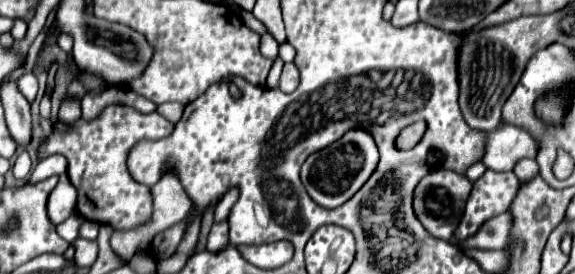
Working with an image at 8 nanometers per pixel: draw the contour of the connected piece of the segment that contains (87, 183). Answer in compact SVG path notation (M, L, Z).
M110 105L98 113L96 119L86 121L78 119L72 123L64 123L68 129L58 131L52 129L46 141L40 141L38 159L46 159L50 155L64 155L68 161L68 177L78 191L76 213L82 219L110 225L114 231L120 229L138 229L144 221L152 217L152 191L146 185L136 183L126 167L126 155L136 141L142 139L164 139L172 133L174 125L160 117L158 113L140 113L128 105Z

